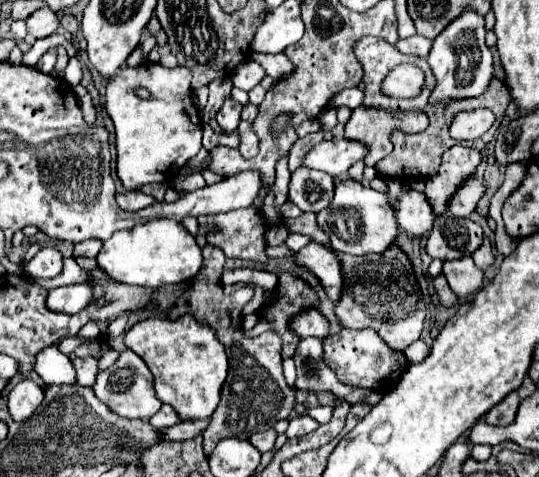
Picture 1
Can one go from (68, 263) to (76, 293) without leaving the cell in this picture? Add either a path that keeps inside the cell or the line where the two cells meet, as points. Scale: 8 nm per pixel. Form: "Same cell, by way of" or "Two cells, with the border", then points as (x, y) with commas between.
Two cells, with the border (47, 292), (54, 290), (55, 288), (60, 288), (61, 286), (71, 286), (71, 284), (84, 284), (85, 282), (91, 281)

